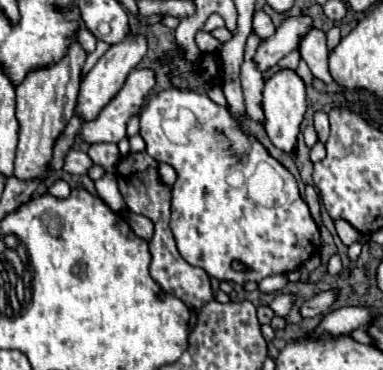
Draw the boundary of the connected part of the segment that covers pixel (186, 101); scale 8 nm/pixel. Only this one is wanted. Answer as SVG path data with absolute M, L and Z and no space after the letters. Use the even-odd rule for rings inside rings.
M164 90L156 96L150 98L150 102L146 104L144 112L140 112L140 136L146 142L146 152L156 160L156 162L166 162L170 164L178 178L172 186L172 220L170 220L170 228L174 232L176 244L180 254L184 256L186 262L190 262L192 266L204 268L208 272L208 276L218 278L218 280L226 280L226 282L236 282L236 284L244 284L248 280L252 282L260 282L266 276L272 274L286 274L292 272L296 268L300 268L322 244L320 240L320 230L306 206L306 202L300 196L298 184L294 180L294 176L278 162L274 160L268 150L252 136L244 130L242 122L236 120L228 108L218 106L216 102L212 102L206 92L196 92L196 90ZM182 110L192 112L194 122L188 126L186 130L186 142L184 144L176 144L172 142L164 130L162 130L162 122L166 118L178 118L182 114ZM260 162L268 162L278 176L282 178L282 192L278 196L276 206L266 208L266 206L258 206L246 190L246 180L250 178L250 174L256 170L256 166ZM232 262L240 262L246 266L246 270L232 270Z

